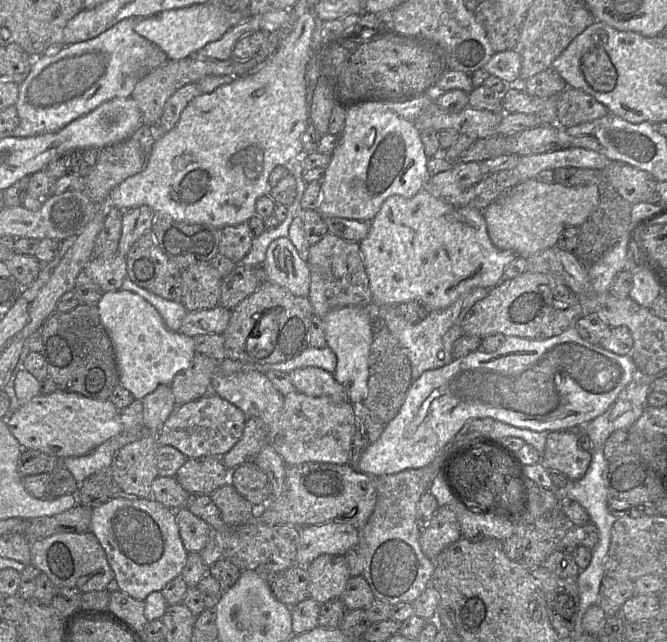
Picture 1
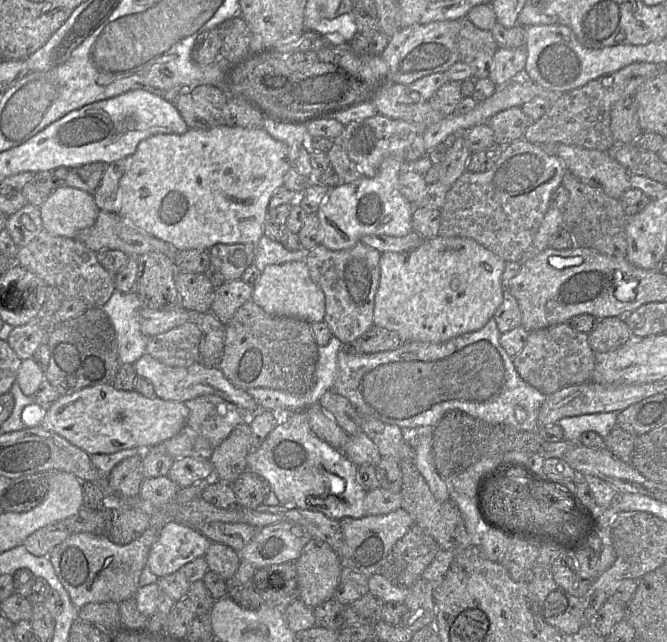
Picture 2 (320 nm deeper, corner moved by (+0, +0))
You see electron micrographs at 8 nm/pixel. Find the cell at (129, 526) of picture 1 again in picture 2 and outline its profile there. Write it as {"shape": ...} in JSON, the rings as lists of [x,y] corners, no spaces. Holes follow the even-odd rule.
{"shape":[[[169,522],[152,544],[146,566],[157,577],[170,575],[198,557],[204,557],[211,543],[199,530]]]}

